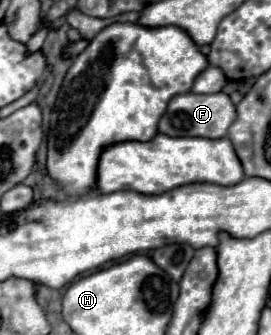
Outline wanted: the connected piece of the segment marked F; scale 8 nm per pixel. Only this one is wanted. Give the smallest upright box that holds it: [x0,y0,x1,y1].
[158,92,236,138]

